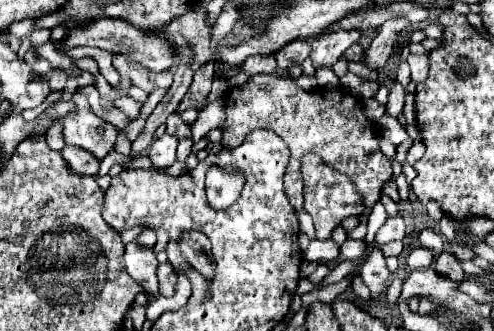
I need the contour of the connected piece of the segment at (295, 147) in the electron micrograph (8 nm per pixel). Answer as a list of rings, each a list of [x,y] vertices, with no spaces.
[[[259,74],[251,77],[245,85],[235,87],[227,93],[225,97],[225,113],[227,119],[221,127],[223,139],[221,145],[223,147],[237,147],[241,143],[241,137],[245,137],[245,133],[253,131],[253,129],[271,129],[275,131],[279,137],[285,139],[285,143],[291,149],[291,159],[289,159],[289,173],[285,173],[285,191],[289,193],[289,199],[293,201],[295,209],[303,207],[303,177],[301,177],[301,159],[307,153],[315,153],[319,155],[325,165],[331,165],[333,169],[337,169],[339,173],[347,175],[357,193],[361,195],[363,201],[363,211],[371,209],[379,197],[381,197],[381,185],[387,177],[393,175],[393,167],[389,163],[389,159],[381,153],[379,149],[379,141],[377,141],[377,127],[365,117],[361,101],[355,99],[349,93],[343,91],[303,91],[295,82],[291,82],[284,78],[277,78],[275,74]]]

